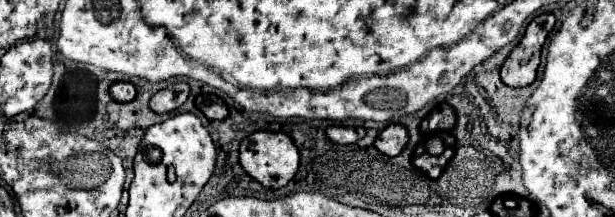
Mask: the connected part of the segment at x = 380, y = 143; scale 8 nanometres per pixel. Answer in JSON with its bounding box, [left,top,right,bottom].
[376,125,408,157]

